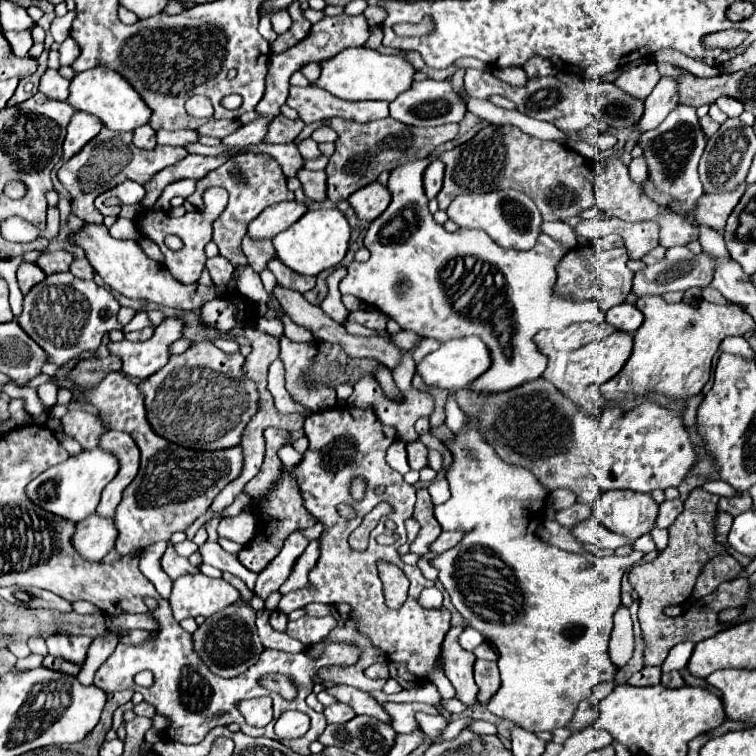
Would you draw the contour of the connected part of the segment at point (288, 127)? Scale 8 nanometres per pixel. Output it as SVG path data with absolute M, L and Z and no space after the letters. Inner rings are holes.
M275 117L269 127L267 127L267 135L263 139L263 143L291 143L303 129L303 123L291 121L287 117Z

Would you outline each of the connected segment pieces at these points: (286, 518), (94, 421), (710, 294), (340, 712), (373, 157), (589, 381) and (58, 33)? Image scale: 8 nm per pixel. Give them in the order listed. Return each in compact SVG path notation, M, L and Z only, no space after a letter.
M283 477L283 481L277 485L277 489L271 493L265 511L257 513L259 517L259 535L255 535L255 539L251 539L251 543L247 543L241 553L237 555L239 561L253 573L261 573L281 551L283 541L299 527L311 527L315 521L311 519L311 515L307 515L307 511L303 511L303 501L299 495L297 485L293 483L291 477Z
M67 411L63 417L63 433L73 437L83 449L95 449L97 439L103 433L99 415L87 411Z
M711 287L703 289L703 299L709 303L715 303L715 305L735 305L735 303L729 303L727 299L723 299L723 295L719 295L719 291L715 291Z
M335 701L333 705L325 707L325 717L329 723L347 723L349 719L355 717L355 711L353 707L349 707L347 703L341 703L341 701Z
M333 117L333 119L327 119L325 123L331 129L335 129L339 135L339 139L335 141L337 149L329 157L329 165L325 169L325 173L327 173L327 197L333 203L347 199L351 193L373 183L379 177L379 173L383 173L383 171L393 171L409 161L429 157L435 147L455 139L455 135L459 133L457 123L447 123L447 125L429 127L429 129L411 127L411 125L399 123L395 119L355 123L355 121Z
M615 331L613 335L605 337L603 341L595 341L589 345L583 345L581 349L575 349L571 353L557 353L553 363L549 363L547 369L547 377L555 377L561 379L565 383L569 383L571 387L587 387L587 385L601 385L605 381L609 381L611 377L615 377L621 367L625 365L625 361L629 359L633 349L633 335Z
M67 11L67 15L63 17L57 17L51 25L51 35L55 39L55 43L63 43L67 37L69 37L69 29L71 29L71 23L75 21L75 11Z

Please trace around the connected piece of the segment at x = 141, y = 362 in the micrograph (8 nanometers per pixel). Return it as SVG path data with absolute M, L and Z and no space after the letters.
M177 317L165 319L149 341L109 341L109 355L115 355L123 361L123 373L129 377L147 379L155 371L159 371L169 359L169 345L181 337L183 321Z

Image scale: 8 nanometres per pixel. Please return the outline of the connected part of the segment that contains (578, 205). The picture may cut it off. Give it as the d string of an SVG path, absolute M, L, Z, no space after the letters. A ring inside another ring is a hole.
M487 125L471 141L463 143L451 151L441 153L439 159L445 163L445 183L437 195L441 211L445 211L449 207L449 203L459 195L489 193L489 191L499 191L499 189L519 189L525 195L529 195L535 201L535 205L539 207L543 221L563 221L563 219L579 215L585 209L595 207L591 161L587 157L579 155L577 151L573 151L571 147L565 147L555 141L535 139L513 125L503 125L503 127Z

